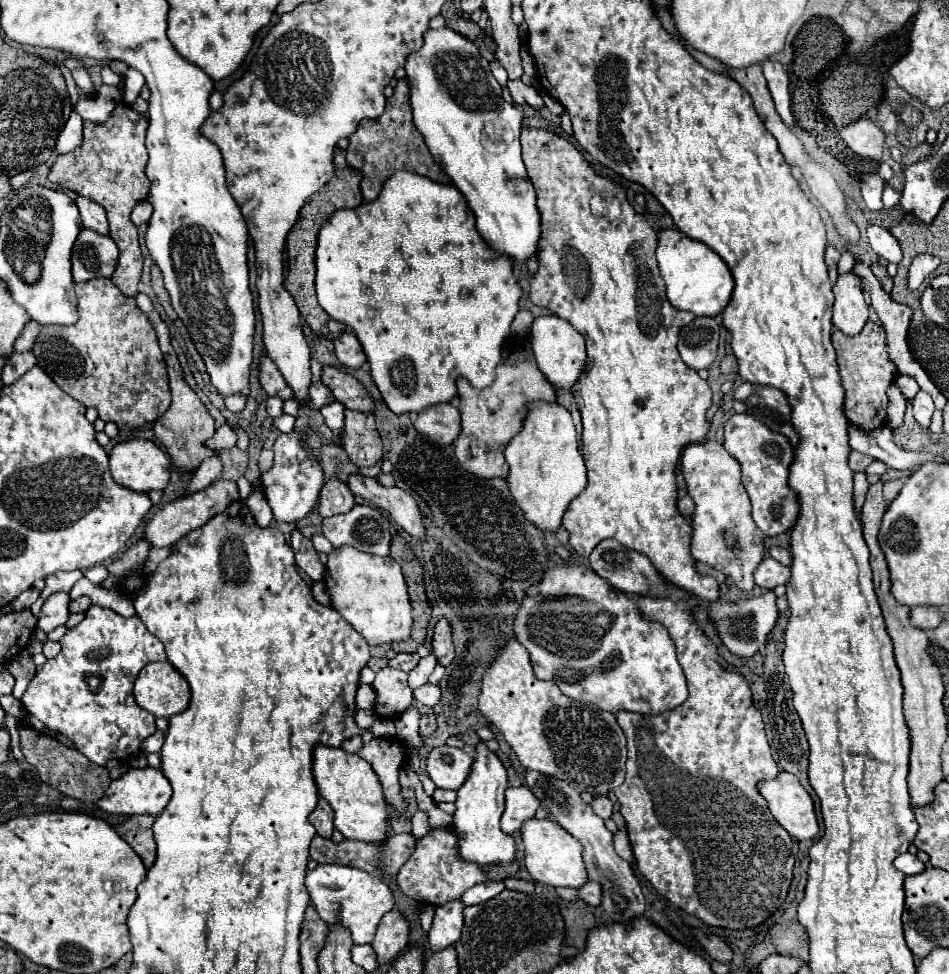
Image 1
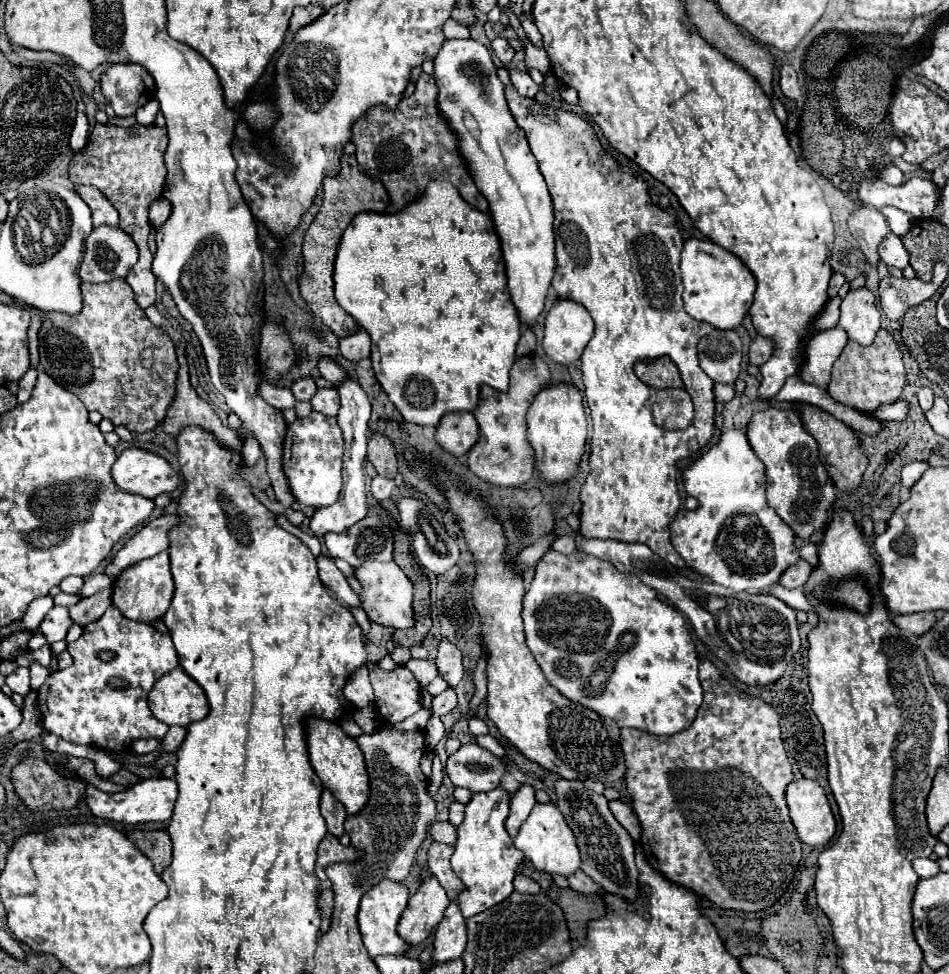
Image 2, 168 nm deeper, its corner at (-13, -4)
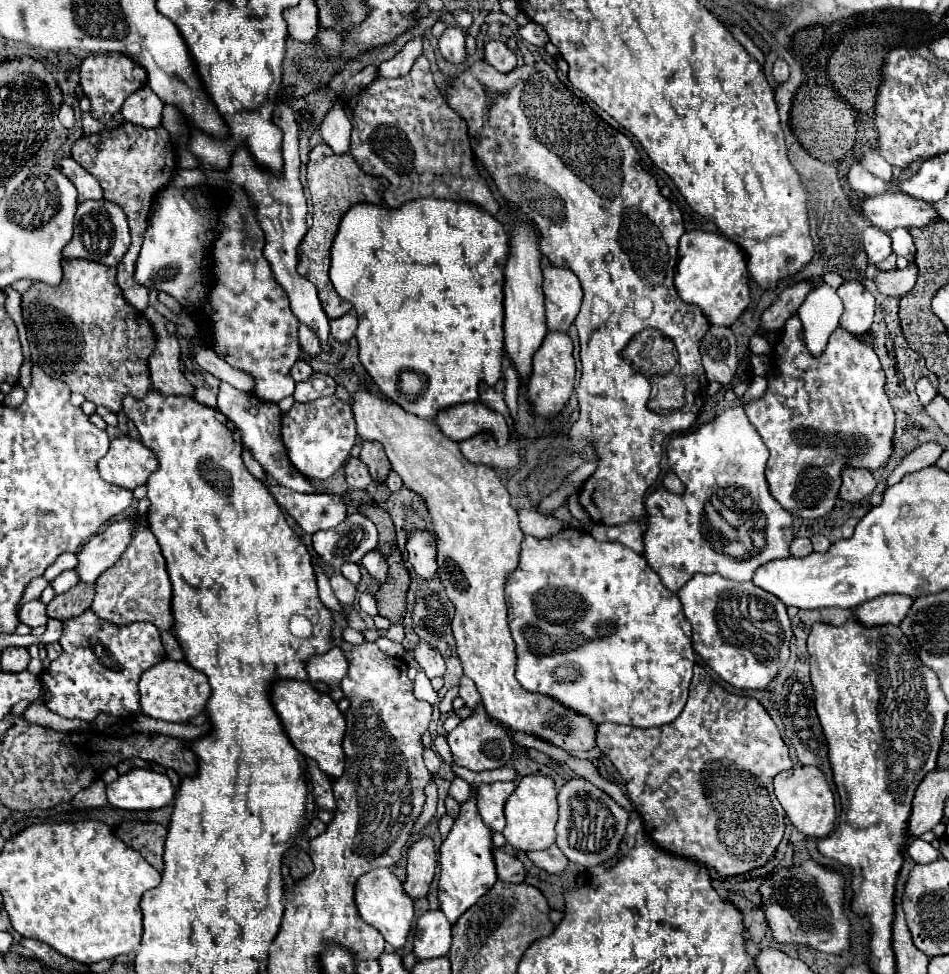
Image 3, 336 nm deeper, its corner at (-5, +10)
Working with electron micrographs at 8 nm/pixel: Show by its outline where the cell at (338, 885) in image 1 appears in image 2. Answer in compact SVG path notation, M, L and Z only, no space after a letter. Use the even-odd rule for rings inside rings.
M383 880L381 884L373 886L369 892L363 894L357 918L359 918L359 930L363 936L363 944L367 946L367 952L371 958L391 956L391 954L399 956L409 950L407 940L403 940L397 934L397 924L399 924L399 918L407 906L407 898L409 898L407 886L403 886L399 882L391 882L391 880Z

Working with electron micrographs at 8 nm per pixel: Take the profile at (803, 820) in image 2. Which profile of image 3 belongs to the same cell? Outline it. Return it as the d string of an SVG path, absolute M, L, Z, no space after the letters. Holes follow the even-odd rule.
M793 766L785 772L779 772L775 776L775 794L789 818L789 822L803 832L805 836L815 836L815 838L825 838L833 830L835 822L835 800L833 792L823 776L823 772L817 766Z

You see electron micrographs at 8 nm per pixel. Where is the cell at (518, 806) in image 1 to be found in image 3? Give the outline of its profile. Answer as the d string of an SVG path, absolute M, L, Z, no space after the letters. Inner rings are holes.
M493 782L481 784L477 788L479 794L479 812L483 820L495 830L501 832L505 828L505 802L511 792L517 788L515 782Z

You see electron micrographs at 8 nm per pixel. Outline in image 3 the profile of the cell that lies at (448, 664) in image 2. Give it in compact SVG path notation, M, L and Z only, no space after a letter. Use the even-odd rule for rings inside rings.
M421 640L413 654L415 654L417 664L425 670L427 678L435 678L435 676L443 676L445 674L445 658L439 654L439 650L429 646L427 642Z

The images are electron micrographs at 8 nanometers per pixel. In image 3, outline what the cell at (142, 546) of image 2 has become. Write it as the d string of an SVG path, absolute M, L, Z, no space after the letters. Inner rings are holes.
M145 514L137 516L139 524L135 518L123 518L119 522L113 522L105 532L95 534L83 550L77 554L77 574L83 582L93 584L101 572L105 572L113 562L119 560L119 556L125 552L129 542L133 540L133 534L139 526L147 528L147 518Z

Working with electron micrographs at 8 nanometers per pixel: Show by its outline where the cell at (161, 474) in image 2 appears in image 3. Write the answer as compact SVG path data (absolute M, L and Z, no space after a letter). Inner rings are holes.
M129 436L111 440L109 452L99 460L101 478L127 490L147 484L149 474L155 472L157 466L155 452Z

